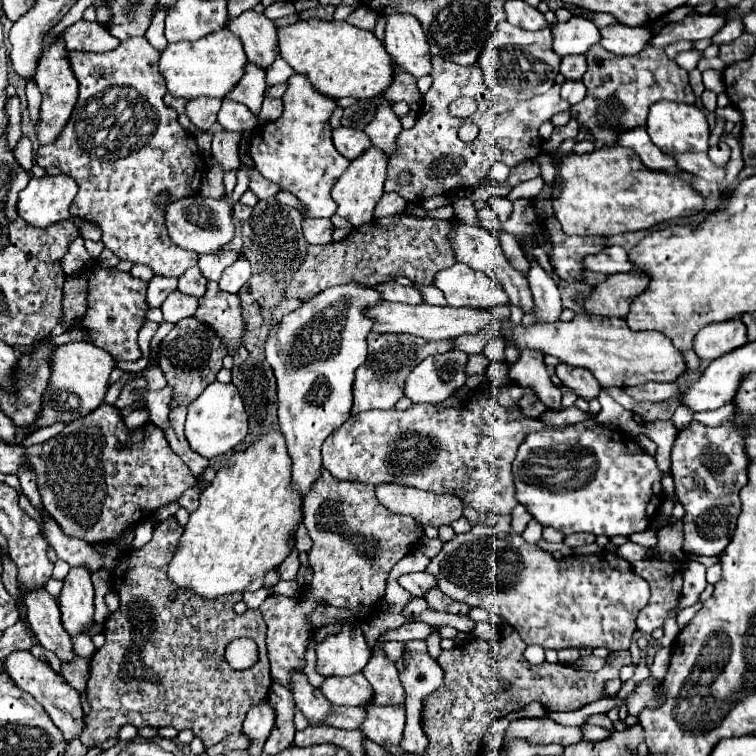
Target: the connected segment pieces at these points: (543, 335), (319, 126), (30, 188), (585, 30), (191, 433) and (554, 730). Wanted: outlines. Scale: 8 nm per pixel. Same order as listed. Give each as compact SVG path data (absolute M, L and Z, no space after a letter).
M582 313L568 323L534 323L530 327L516 325L512 329L512 341L518 349L538 349L568 365L586 367L602 387L630 387L648 381L672 383L686 373L686 359L670 339L666 339L666 335L658 331L630 331L626 321L620 317Z
M294 73L288 79L288 91L282 101L282 117L262 125L258 133L252 135L252 159L266 179L278 183L284 191L294 193L306 205L308 211L304 217L332 217L336 213L336 203L330 197L330 191L350 165L350 161L338 155L336 147L332 145L332 127L328 119L336 103L330 97L318 93L300 73Z
M68 175L32 177L26 189L20 191L18 213L34 227L70 219L70 203L78 193L78 183Z
M572 17L566 23L552 25L552 33L554 33L554 51L560 57L586 53L592 45L600 41L598 27L582 17Z
M214 381L196 401L190 403L184 435L192 451L200 453L206 459L212 459L236 447L246 437L246 429L248 429L248 417L244 411L244 403L238 395L238 389L232 383L224 385L220 381Z
M534 717L534 719L516 719L510 723L506 731L506 739L522 737L530 743L560 743L572 745L582 741L582 727L564 727L552 721L550 717Z

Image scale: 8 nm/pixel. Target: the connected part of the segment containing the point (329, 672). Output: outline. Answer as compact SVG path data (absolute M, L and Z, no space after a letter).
M346 623L340 635L326 637L316 647L316 671L322 677L354 675L370 661L370 651L360 625Z

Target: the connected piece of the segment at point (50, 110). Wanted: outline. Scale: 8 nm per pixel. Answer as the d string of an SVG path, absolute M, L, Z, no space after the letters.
M58 35L54 43L46 49L46 53L40 59L40 67L36 73L36 83L42 91L42 107L40 107L40 123L36 127L36 137L42 145L54 143L60 131L64 129L66 121L70 119L70 113L74 109L74 103L78 99L78 81L74 79L74 71L68 61L66 45L62 43L62 37Z

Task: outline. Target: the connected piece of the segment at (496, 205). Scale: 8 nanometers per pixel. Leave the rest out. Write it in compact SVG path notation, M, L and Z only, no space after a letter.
M494 197L488 201L488 205L496 211L498 219L500 221L506 221L510 217L510 211L512 211L512 203L506 199L506 197Z

